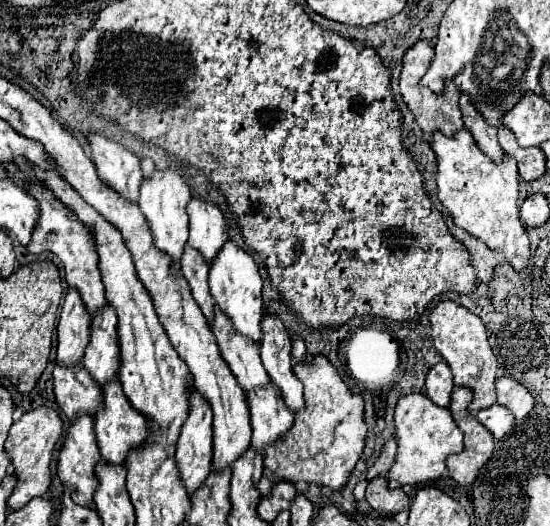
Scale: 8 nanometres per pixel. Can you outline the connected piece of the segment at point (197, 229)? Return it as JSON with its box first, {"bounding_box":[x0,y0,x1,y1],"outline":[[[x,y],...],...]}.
{"bounding_box":[186,199,228,263],"outline":[[[190,199],[186,211],[190,217],[188,245],[200,251],[200,255],[212,263],[222,245],[228,241],[228,229],[222,227],[224,215],[214,203],[202,199]]]}

